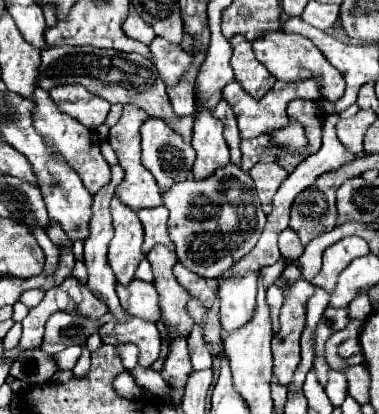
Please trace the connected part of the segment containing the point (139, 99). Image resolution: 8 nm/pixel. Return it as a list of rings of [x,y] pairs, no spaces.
[[[54,46],[54,50],[68,50],[66,58],[58,58],[56,62],[52,62],[52,74],[50,70],[42,70],[40,68],[40,76],[38,76],[38,88],[44,90],[52,90],[60,84],[82,84],[86,86],[88,92],[108,100],[110,104],[134,104],[138,108],[142,108],[146,114],[162,118],[170,124],[170,128],[174,128],[178,134],[182,134],[184,142],[190,142],[192,138],[192,124],[194,118],[176,118],[176,114],[172,112],[168,94],[166,94],[166,84],[160,80],[156,66],[132,52],[132,54],[124,54],[118,50],[102,50],[102,48],[94,48],[94,46]]]

